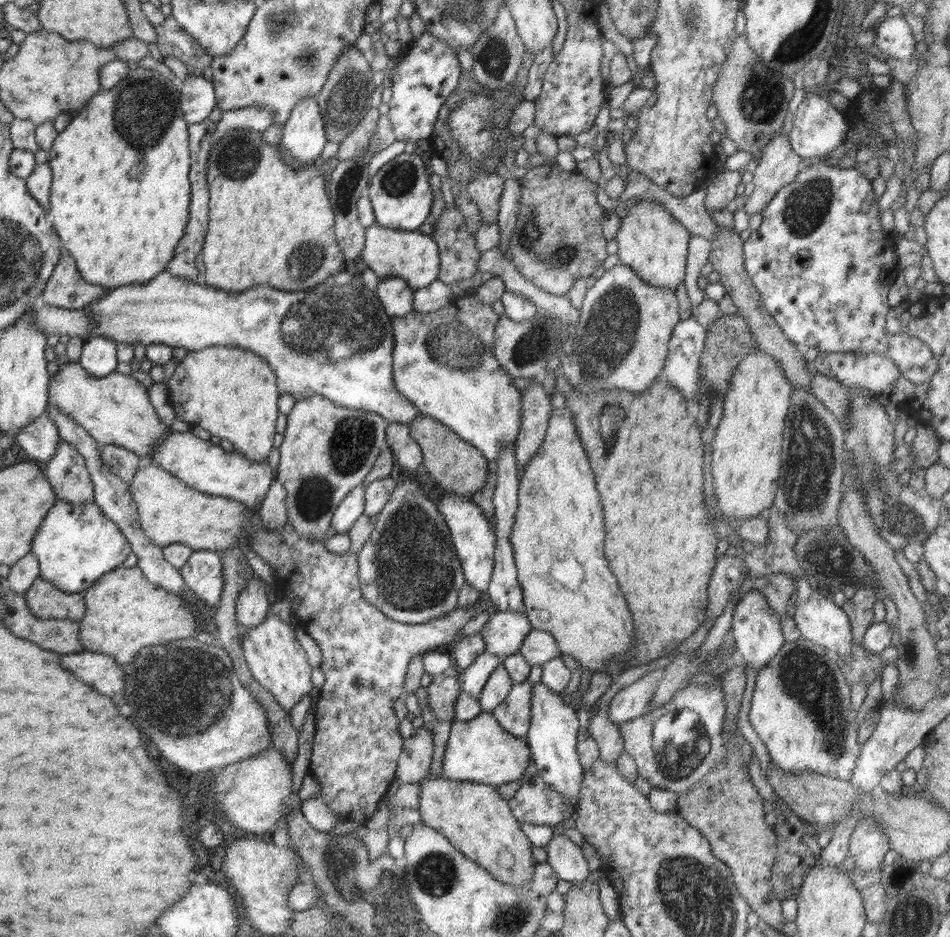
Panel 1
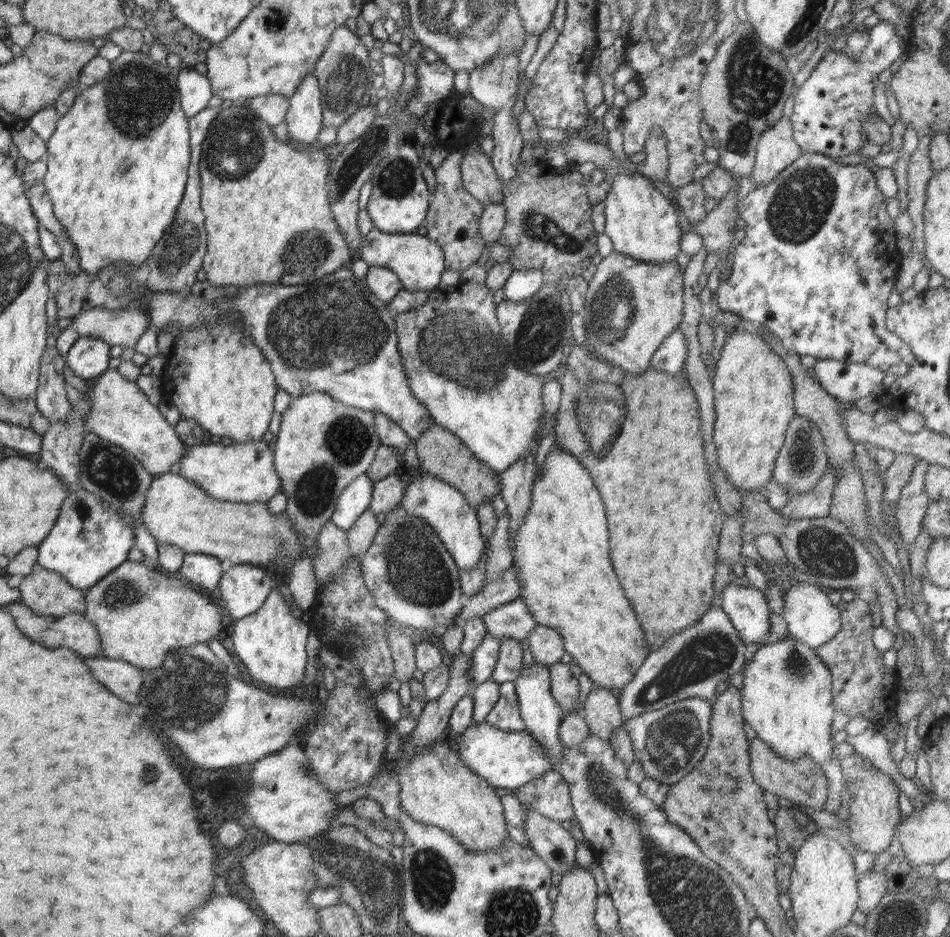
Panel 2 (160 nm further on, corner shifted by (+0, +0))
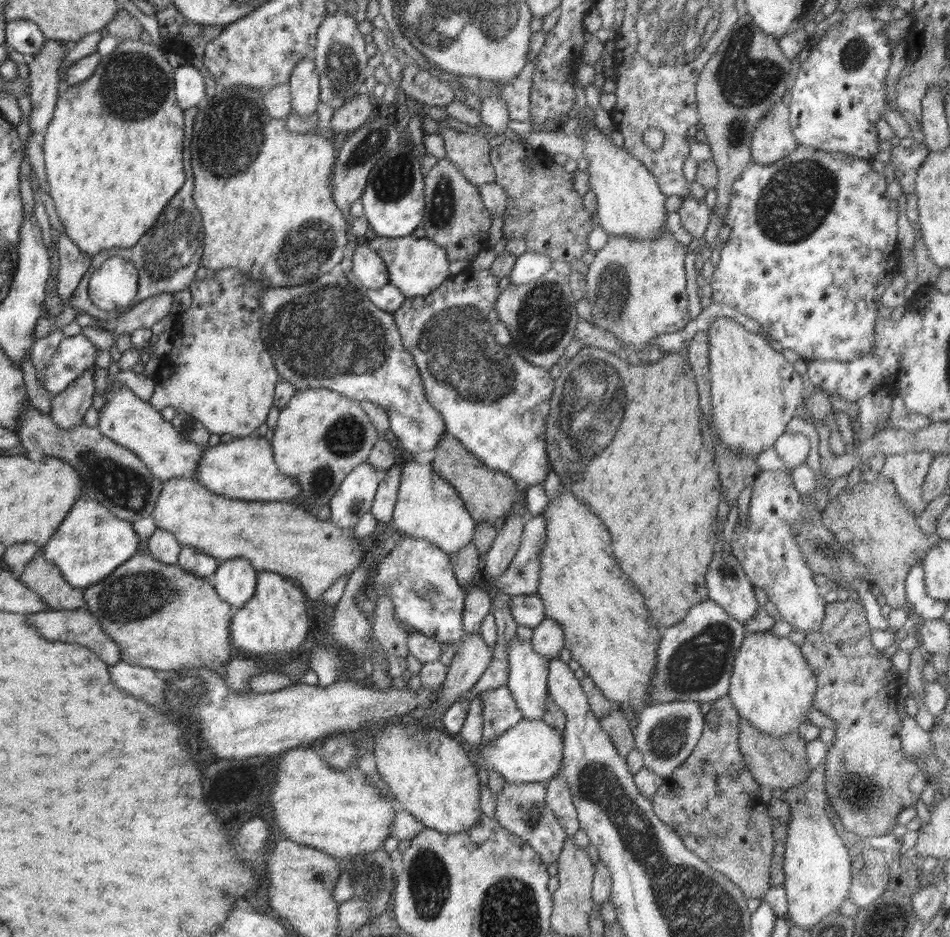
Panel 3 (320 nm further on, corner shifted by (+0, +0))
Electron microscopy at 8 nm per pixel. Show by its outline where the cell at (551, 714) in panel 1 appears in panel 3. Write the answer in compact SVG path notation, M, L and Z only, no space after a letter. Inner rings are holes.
M514 637L507 644L507 661L510 664L509 679L507 682L508 690L512 693L518 708L522 711L524 720L544 720L545 704L547 703L548 669L549 660L542 656L530 644L530 640L521 640Z

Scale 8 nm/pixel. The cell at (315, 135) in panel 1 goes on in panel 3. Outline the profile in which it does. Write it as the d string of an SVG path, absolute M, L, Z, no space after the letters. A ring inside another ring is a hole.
M312 58L297 62L289 78L292 112L299 117L317 115L320 102L319 74Z

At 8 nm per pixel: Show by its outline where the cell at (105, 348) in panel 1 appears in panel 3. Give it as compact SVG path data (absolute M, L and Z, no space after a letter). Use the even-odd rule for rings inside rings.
M82 332L65 336L49 363L37 374L37 381L50 397L66 390L85 370L96 367L96 350L95 344L88 341Z

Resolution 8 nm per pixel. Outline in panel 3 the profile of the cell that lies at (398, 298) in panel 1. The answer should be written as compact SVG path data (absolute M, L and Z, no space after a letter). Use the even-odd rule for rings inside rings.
M360 241L352 256L352 276L363 287L377 289L389 283L389 274L384 261L376 252Z

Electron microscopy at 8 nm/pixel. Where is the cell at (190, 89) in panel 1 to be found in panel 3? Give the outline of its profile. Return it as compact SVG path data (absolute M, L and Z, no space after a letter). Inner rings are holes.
M180 65L175 68L175 98L182 110L199 106L206 100L206 85L202 71L191 65Z

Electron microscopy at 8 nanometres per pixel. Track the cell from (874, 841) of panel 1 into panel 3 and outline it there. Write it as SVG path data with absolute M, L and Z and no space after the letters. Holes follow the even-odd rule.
M860 600L828 603L824 620L817 631L806 634L801 651L816 675L817 687L813 707L836 722L834 742L828 747L824 762L827 800L838 813L847 832L861 838L882 836L893 832L897 816L906 807L914 807L925 786L930 783L917 760L909 759L901 745L903 725L898 716L897 696L902 682L894 671L891 659L871 643L871 632L866 620L866 609Z

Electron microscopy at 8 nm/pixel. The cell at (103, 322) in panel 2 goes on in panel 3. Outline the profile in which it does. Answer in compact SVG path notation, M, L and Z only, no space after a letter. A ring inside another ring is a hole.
M158 293L145 298L116 318L100 320L101 330L108 330L116 339L116 345L122 354L131 347L130 334L138 328L151 328L170 312L173 294Z

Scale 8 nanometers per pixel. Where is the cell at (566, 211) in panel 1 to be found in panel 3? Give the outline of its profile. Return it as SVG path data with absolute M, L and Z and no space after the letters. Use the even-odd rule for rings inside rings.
M523 138L519 142L508 141L505 144L492 147L489 150L489 159L495 172L495 182L498 183L507 194L507 205L505 211L502 214L504 219L503 237L508 241L514 239L523 240L526 244L527 251L534 251L545 254L548 256L551 262L555 260L564 260L566 262L570 262L570 260L581 259L583 254L589 250L588 235L590 232L592 232L596 225L595 219L590 218L591 214L582 203L583 196L573 187L573 173L568 174L565 172L561 165L555 164L555 166L548 166L548 162L544 162L544 158L542 158L542 164L540 164L540 158L538 158L538 154L534 156L534 152L538 152L538 150L530 148L530 145L531 144L525 138Z

